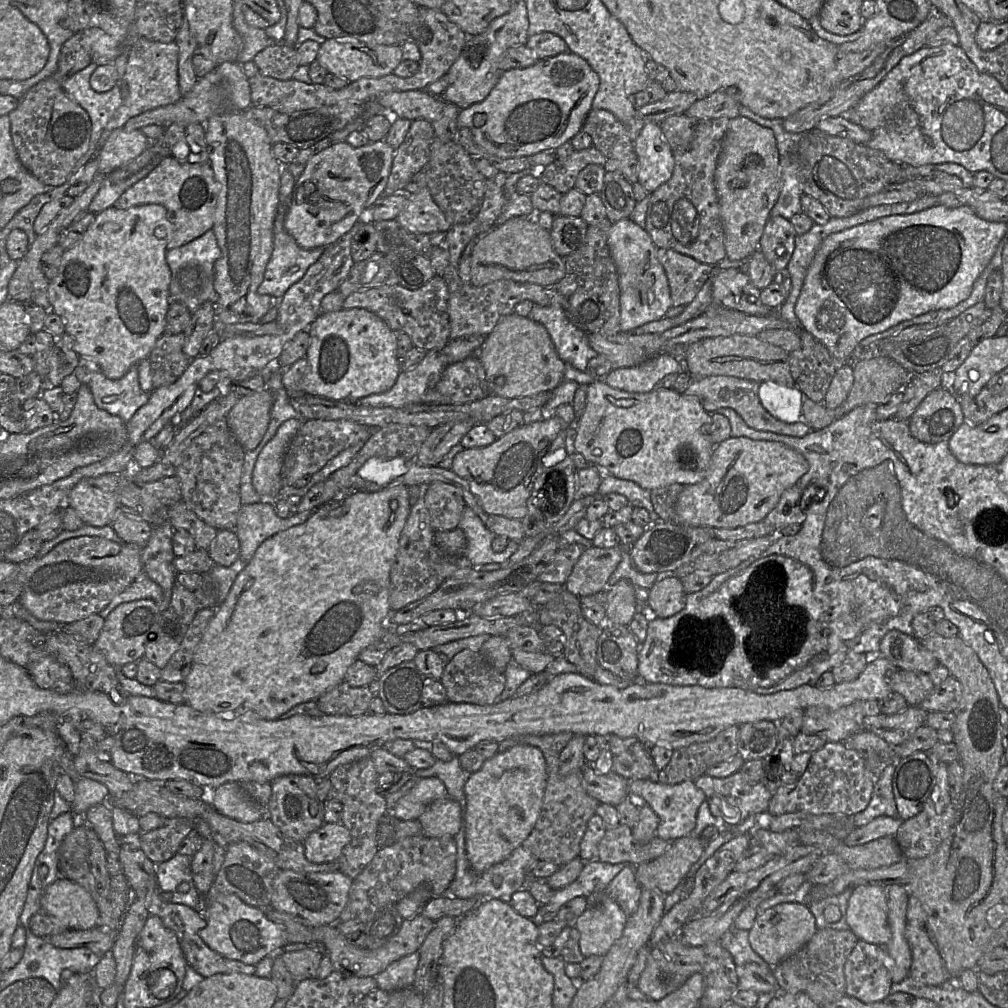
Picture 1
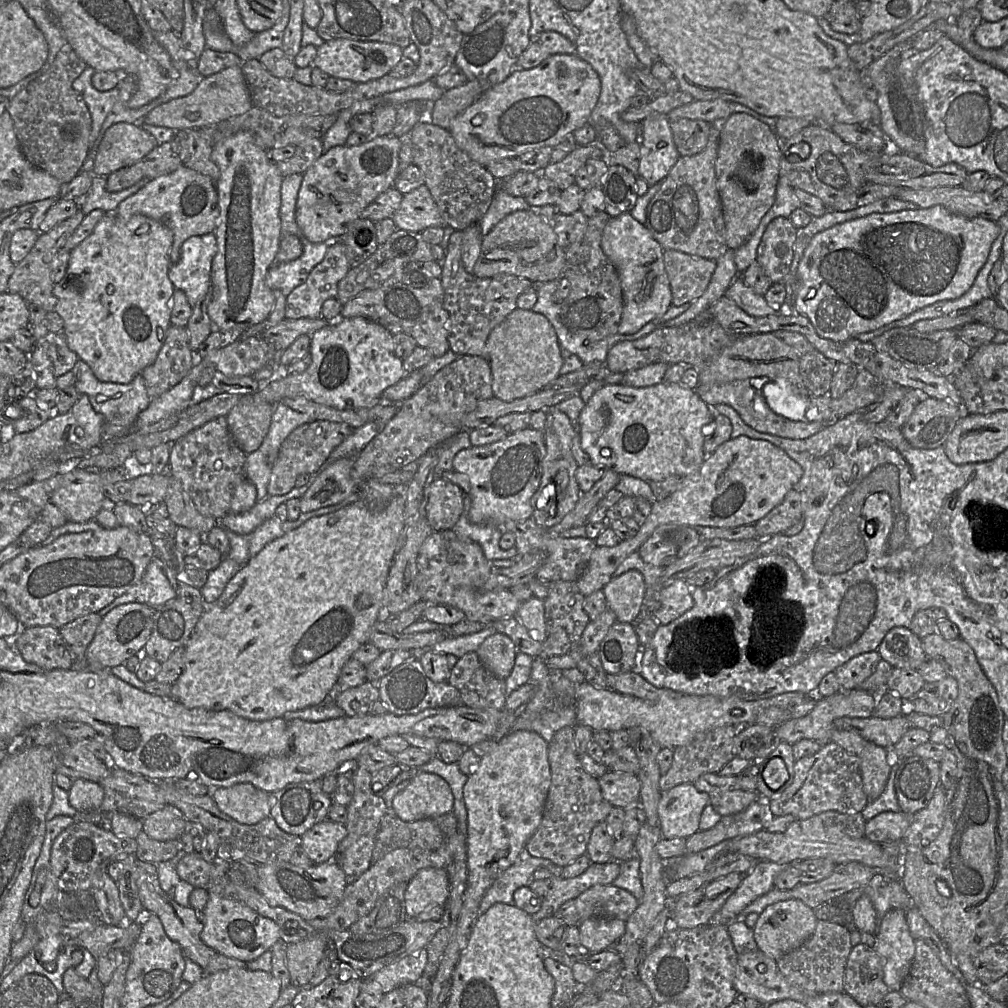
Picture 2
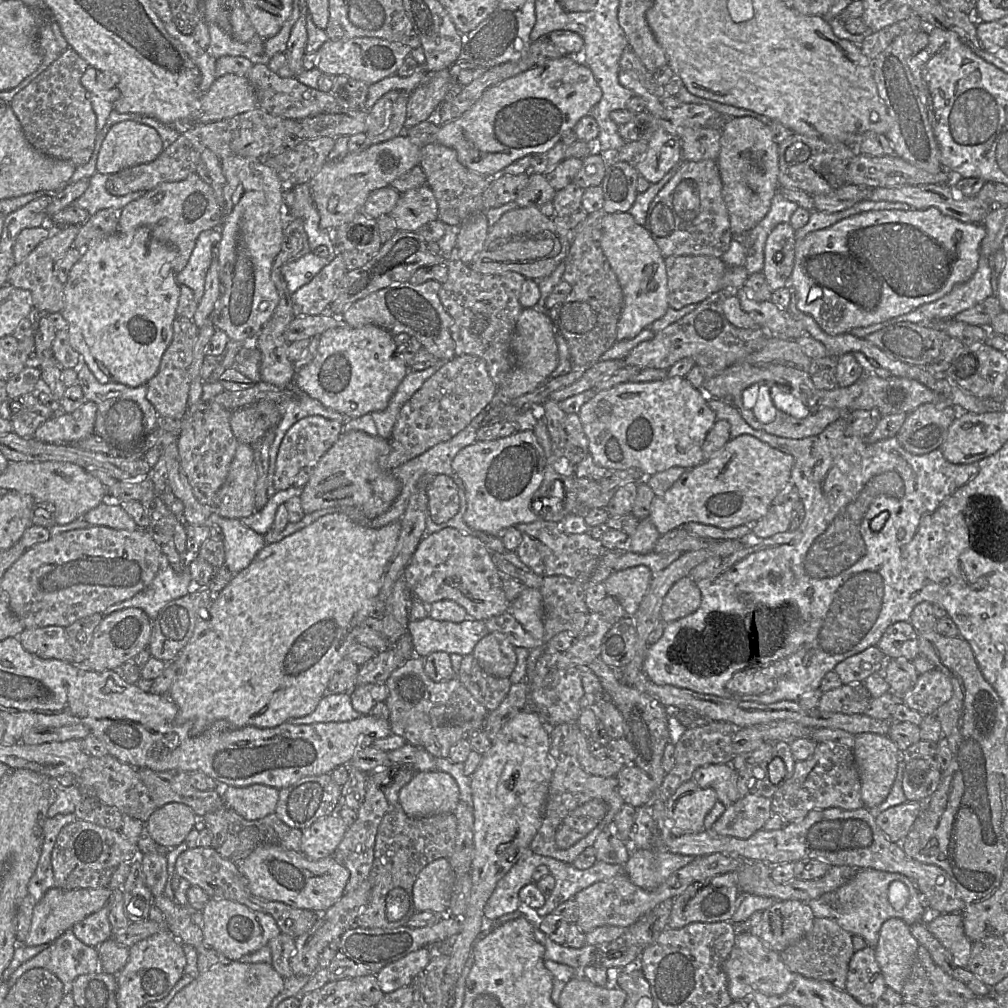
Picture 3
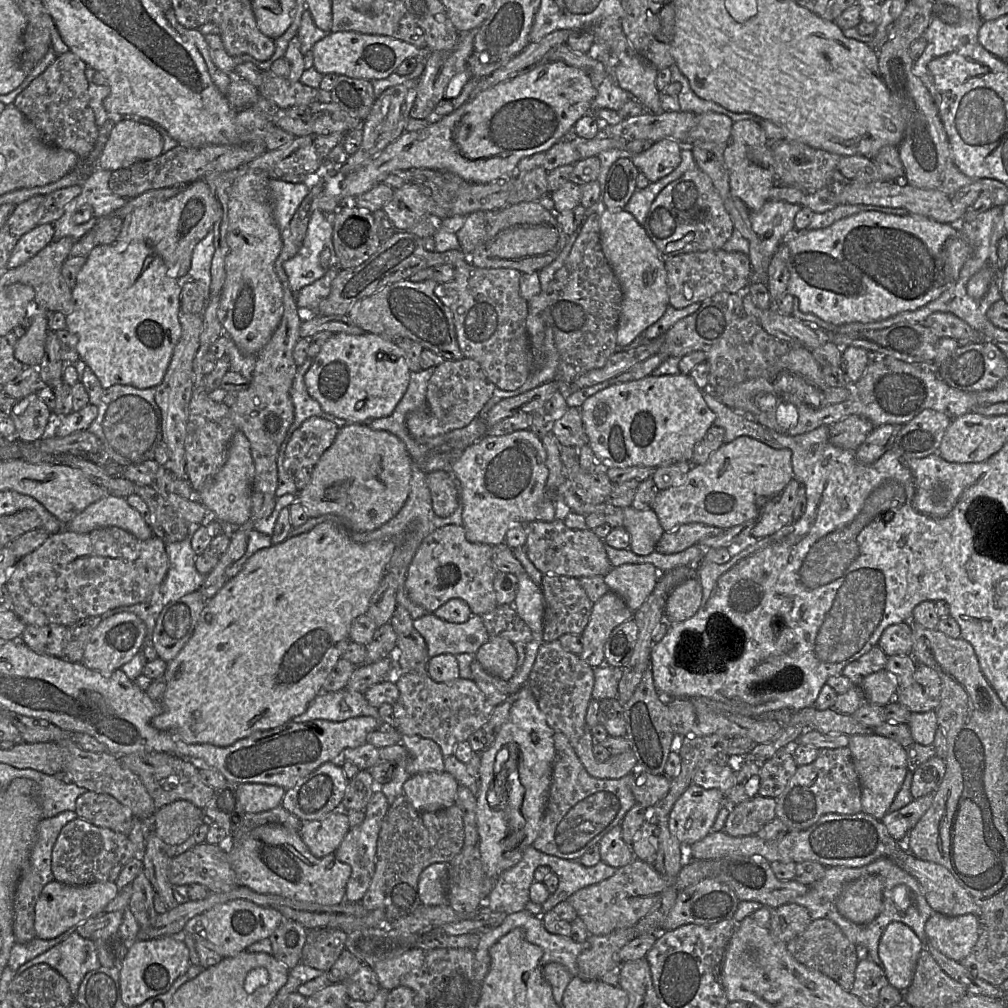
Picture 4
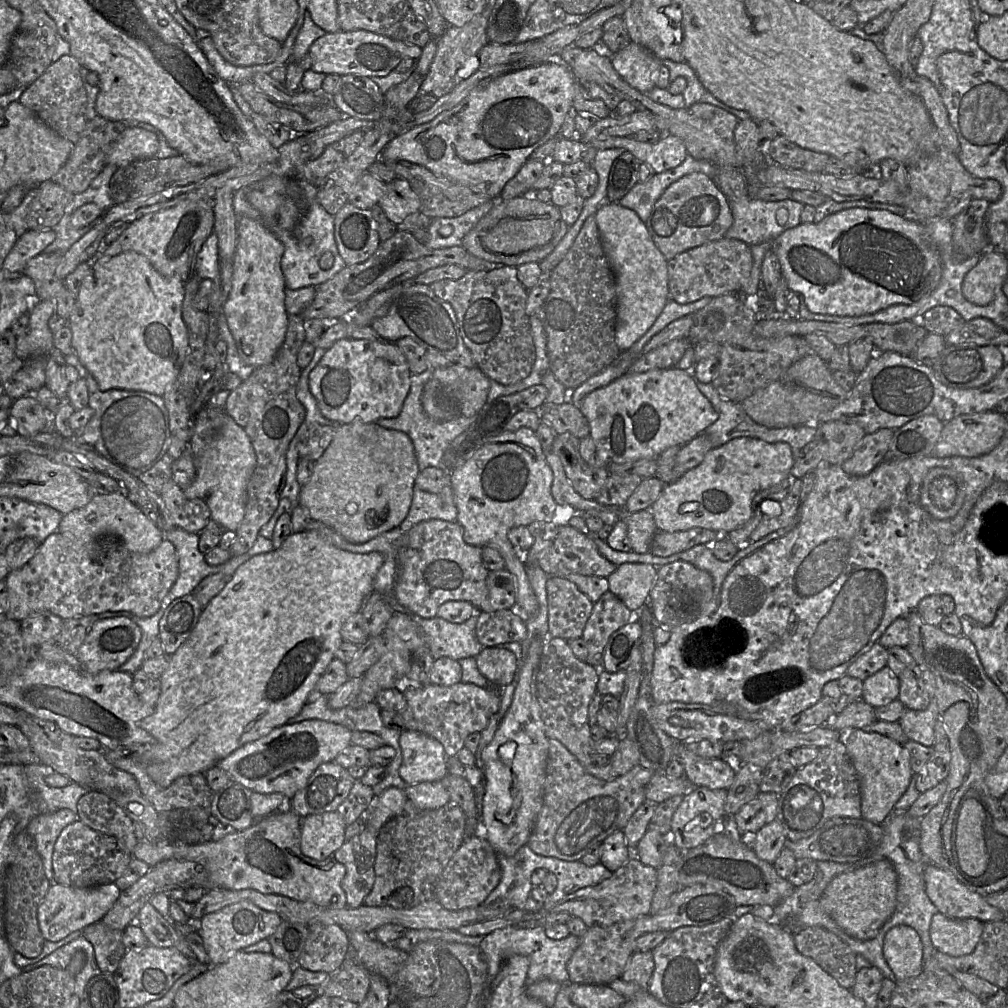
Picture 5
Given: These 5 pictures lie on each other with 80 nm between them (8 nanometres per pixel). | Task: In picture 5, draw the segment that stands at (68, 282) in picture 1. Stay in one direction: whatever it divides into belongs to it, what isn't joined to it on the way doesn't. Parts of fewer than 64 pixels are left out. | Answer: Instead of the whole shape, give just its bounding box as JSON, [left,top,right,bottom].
[67,251,189,397]

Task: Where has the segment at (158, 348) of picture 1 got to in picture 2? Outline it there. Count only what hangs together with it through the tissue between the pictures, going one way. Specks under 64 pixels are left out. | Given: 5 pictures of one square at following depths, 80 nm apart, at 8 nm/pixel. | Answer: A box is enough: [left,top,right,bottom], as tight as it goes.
[141,324,193,399]

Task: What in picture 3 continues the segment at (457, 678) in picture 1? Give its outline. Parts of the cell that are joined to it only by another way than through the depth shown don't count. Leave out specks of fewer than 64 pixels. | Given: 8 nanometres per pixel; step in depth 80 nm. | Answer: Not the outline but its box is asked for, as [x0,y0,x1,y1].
[456,654,512,712]

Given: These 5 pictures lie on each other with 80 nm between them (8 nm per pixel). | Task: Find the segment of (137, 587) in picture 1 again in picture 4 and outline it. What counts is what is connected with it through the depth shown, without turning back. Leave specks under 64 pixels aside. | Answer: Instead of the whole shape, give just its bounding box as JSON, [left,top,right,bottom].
[102,536,207,647]

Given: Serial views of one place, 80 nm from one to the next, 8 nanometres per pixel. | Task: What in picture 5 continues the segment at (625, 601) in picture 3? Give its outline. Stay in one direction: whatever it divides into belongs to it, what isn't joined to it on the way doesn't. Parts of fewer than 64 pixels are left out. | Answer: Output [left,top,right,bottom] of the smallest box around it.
[607,563,658,611]

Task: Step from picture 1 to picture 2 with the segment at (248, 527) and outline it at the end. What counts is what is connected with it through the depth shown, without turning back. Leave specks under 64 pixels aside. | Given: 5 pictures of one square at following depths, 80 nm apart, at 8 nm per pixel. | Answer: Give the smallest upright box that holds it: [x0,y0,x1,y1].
[248,492,360,557]

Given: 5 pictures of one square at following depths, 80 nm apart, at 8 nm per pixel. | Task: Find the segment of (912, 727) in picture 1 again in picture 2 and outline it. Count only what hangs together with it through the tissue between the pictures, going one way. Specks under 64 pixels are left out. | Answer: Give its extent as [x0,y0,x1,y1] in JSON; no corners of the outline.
[834,714,913,750]

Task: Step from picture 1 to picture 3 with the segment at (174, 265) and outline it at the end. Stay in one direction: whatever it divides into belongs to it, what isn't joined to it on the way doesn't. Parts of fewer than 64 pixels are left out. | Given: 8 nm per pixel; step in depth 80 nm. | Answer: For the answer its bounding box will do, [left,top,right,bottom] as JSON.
[176,229,213,303]

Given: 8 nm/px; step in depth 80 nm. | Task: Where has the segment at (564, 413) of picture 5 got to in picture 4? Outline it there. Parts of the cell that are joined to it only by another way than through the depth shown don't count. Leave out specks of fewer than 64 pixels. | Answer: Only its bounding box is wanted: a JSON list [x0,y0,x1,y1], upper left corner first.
[551,407,589,448]

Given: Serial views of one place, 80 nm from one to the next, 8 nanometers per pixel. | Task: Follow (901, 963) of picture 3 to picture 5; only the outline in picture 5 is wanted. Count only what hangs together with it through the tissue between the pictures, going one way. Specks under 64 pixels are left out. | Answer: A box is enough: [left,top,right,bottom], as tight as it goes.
[883,925,923,982]

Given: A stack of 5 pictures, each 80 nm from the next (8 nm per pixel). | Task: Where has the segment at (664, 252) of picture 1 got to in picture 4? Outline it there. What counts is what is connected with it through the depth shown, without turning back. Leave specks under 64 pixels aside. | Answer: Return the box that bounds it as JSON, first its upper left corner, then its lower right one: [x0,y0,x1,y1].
[665,249,752,309]

